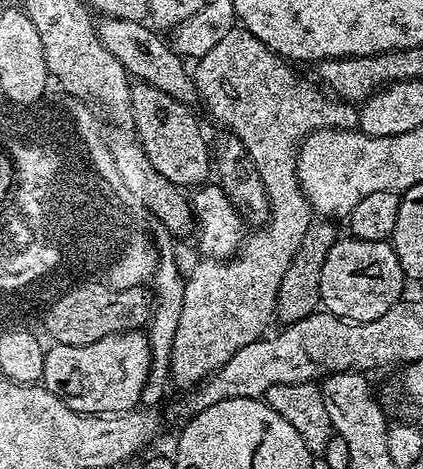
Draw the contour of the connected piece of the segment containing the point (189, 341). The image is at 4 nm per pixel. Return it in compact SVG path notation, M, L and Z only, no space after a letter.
M235 29L231 33L227 33L227 37L223 37L223 41L219 41L219 45L215 45L215 49L211 49L211 53L207 53L202 59L196 60L195 67L197 71L192 72L193 81L197 84L197 93L200 102L205 102L205 107L228 129L232 134L236 135L237 140L245 147L245 152L249 155L249 160L255 165L255 169L259 173L259 177L263 181L263 185L267 189L267 197L269 198L269 221L260 229L248 236L245 242L241 244L241 250L237 254L232 255L230 259L206 259L202 257L195 265L195 269L191 269L191 273L185 276L185 288L183 289L183 301L179 309L179 329L175 329L175 341L173 349L169 354L169 373L172 382L178 383L184 389L192 388L194 385L202 383L208 375L213 375L220 367L227 365L227 361L231 361L231 357L235 357L235 353L239 353L239 349L243 349L243 345L251 345L257 339L262 338L266 334L265 331L269 327L269 322L274 322L275 312L277 310L277 298L279 297L279 285L283 285L283 273L287 273L287 265L291 265L291 257L295 257L295 249L299 249L299 241L303 241L303 233L307 233L307 229L315 222L315 212L313 207L307 201L307 197L301 188L301 182L297 176L297 153L307 136L313 131L322 131L328 127L343 127L353 129L359 123L359 111L352 103L346 103L336 97L330 97L316 82L308 83L305 79L300 79L293 72L294 64L290 60L285 59L282 55L276 55L267 45L263 45L263 41L259 41L259 37L252 35L250 31L244 29Z

